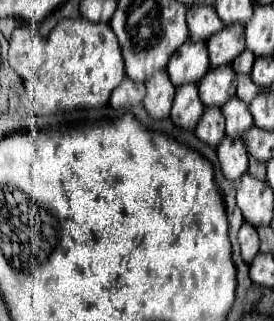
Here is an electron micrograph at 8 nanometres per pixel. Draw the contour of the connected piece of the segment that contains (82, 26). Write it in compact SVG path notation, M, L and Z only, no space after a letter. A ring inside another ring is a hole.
M65 18L51 30L47 38L47 60L41 70L25 80L31 96L33 114L55 114L71 108L99 108L111 98L111 92L125 78L121 48L113 30L105 22L89 22L85 18Z

